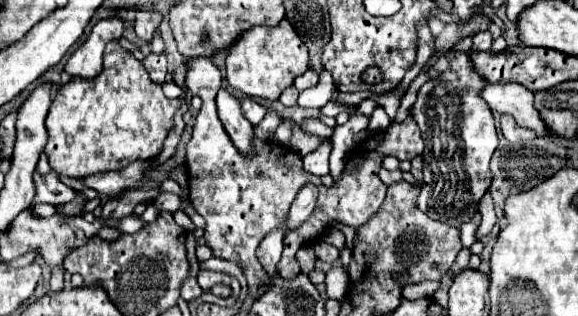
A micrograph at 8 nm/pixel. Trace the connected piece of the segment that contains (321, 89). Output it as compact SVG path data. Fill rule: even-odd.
M322 69L320 75L318 75L318 83L314 87L310 87L310 89L300 93L298 105L300 107L314 107L314 109L318 109L318 107L326 105L332 99L334 91L336 89L334 89L334 83L332 83L332 75L326 69Z

